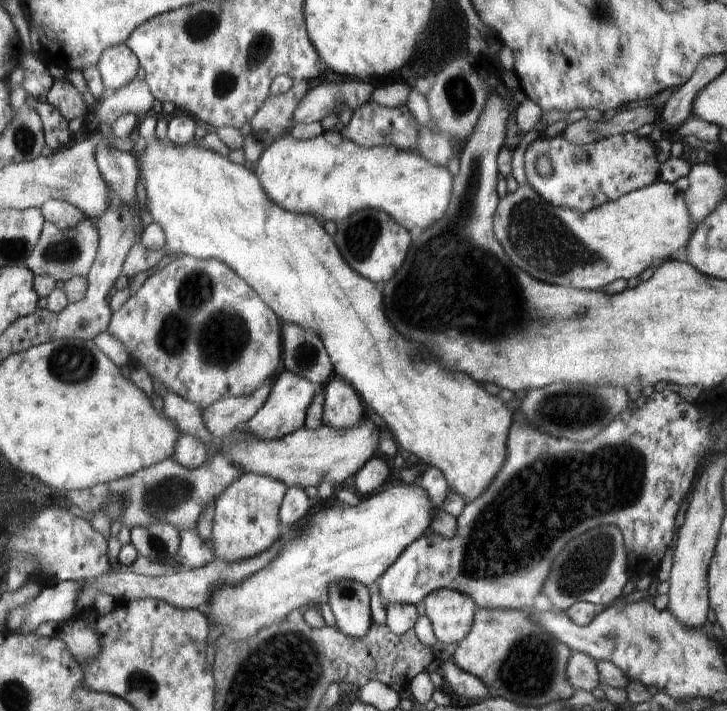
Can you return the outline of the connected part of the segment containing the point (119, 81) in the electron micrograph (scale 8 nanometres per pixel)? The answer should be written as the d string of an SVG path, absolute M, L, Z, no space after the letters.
M126 44L108 47L98 59L98 70L107 91L113 92L124 88L138 78L140 68L136 54Z

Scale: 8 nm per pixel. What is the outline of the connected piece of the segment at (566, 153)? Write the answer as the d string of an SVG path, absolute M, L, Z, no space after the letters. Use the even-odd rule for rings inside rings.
M635 133L619 134L616 136L606 136L598 142L590 144L575 145L568 142L563 135L550 137L538 137L534 142L528 144L526 152L524 152L525 174L527 183L546 201L554 206L568 208L568 210L576 210L576 212L590 212L606 202L614 202L618 198L622 198L624 194L630 194L635 190L646 188L659 180L660 163L656 160L656 145L649 137L640 138ZM538 158L550 158L552 162L552 174L540 176L536 170L536 160Z

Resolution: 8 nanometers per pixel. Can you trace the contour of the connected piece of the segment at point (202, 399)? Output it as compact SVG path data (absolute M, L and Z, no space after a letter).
M183 255L149 276L136 294L111 314L107 331L124 344L130 356L129 368L146 370L168 391L205 409L228 396L250 396L274 376L282 360L280 324L276 314L227 264Z

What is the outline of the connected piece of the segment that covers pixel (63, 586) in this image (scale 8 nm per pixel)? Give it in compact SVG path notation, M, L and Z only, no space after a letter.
M78 580L60 581L42 585L40 594L18 608L12 608L6 616L6 627L16 634L34 632L43 622L70 620L79 615L76 608L76 596L83 582Z

